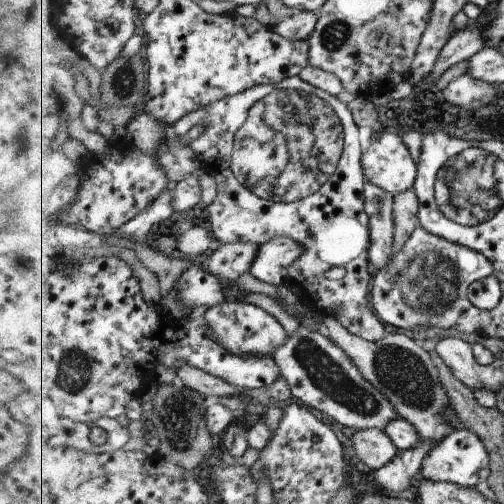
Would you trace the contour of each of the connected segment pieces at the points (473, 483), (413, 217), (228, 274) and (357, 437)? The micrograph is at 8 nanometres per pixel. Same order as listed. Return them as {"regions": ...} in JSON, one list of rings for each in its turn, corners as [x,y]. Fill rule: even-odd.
{"regions":[[[[465,428],[453,430],[448,437],[429,451],[423,459],[421,477],[469,488],[486,488],[491,473],[490,453],[482,437],[474,430]]],[[[415,189],[394,195],[394,249],[396,255],[403,250],[415,229],[421,225],[419,218],[420,200]]],[[[239,241],[223,244],[215,252],[210,252],[200,263],[205,270],[223,280],[237,280],[250,268],[257,259],[261,245]]],[[[380,428],[356,431],[351,442],[356,452],[354,460],[370,473],[385,467],[400,451],[398,445]]]]}

